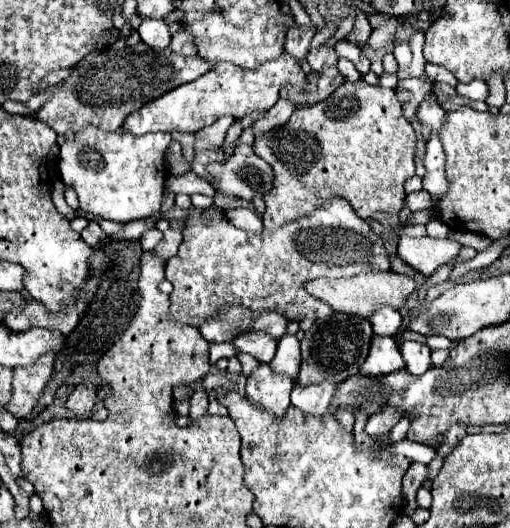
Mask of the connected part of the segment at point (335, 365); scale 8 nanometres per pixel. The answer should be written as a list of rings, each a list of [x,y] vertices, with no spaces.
[[[332,314],[328,318],[316,320],[302,338],[302,366],[298,374],[300,384],[314,384],[322,380],[344,382],[354,376],[368,356],[372,344],[372,326],[362,316],[352,314]]]

